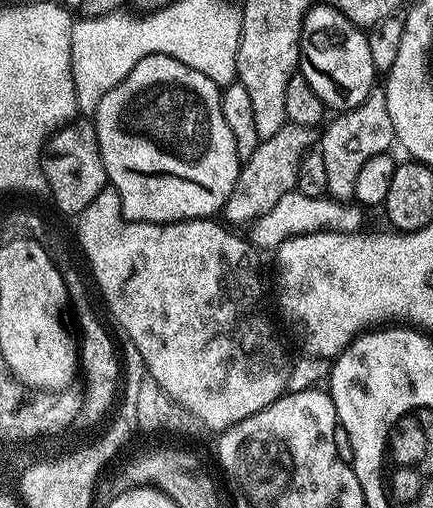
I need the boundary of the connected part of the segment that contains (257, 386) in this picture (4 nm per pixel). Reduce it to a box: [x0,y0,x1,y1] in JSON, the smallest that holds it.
[81,184,290,432]

